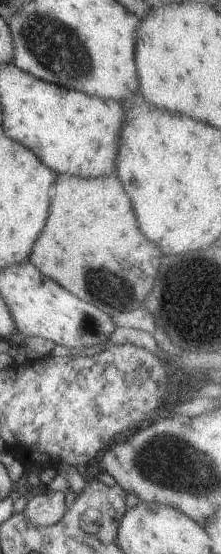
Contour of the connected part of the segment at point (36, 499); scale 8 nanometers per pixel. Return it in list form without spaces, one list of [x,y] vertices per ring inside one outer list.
[[[47,488],[29,494],[23,514],[27,517],[27,522],[31,526],[39,528],[58,523],[58,520],[62,519],[62,516],[66,513],[66,510],[64,492],[61,489],[54,492]]]

